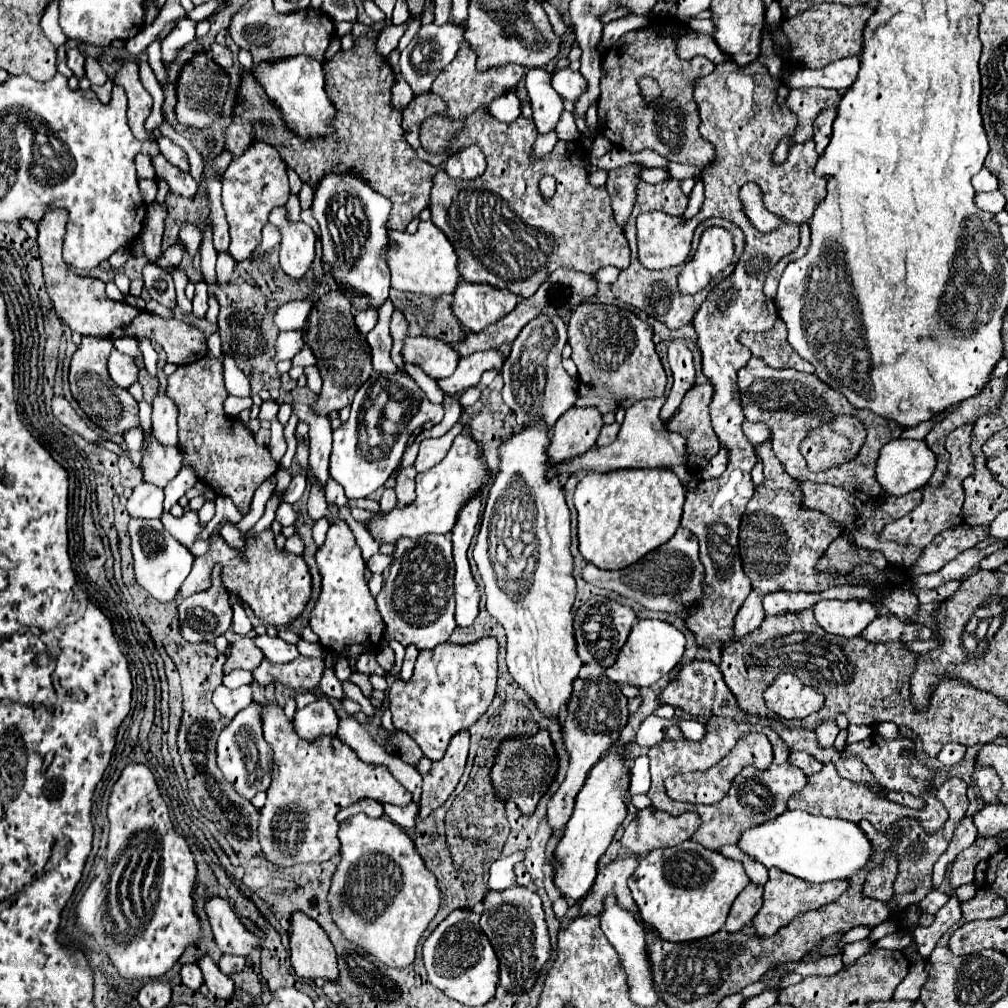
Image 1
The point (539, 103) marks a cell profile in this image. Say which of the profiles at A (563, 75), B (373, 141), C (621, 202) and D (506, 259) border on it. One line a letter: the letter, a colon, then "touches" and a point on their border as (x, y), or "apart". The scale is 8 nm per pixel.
A: touches (554, 88)
B: apart
C: apart
D: touches (534, 125)

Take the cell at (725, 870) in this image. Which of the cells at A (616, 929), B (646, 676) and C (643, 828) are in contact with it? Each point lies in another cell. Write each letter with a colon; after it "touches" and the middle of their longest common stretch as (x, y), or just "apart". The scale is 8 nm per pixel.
A: touches (641, 922)
B: apart
C: touches (668, 845)

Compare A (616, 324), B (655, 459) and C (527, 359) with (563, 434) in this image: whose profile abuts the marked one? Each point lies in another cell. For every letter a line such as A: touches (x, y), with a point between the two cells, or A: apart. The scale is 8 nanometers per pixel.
A: touches (589, 406)
B: touches (576, 455)
C: touches (560, 416)

